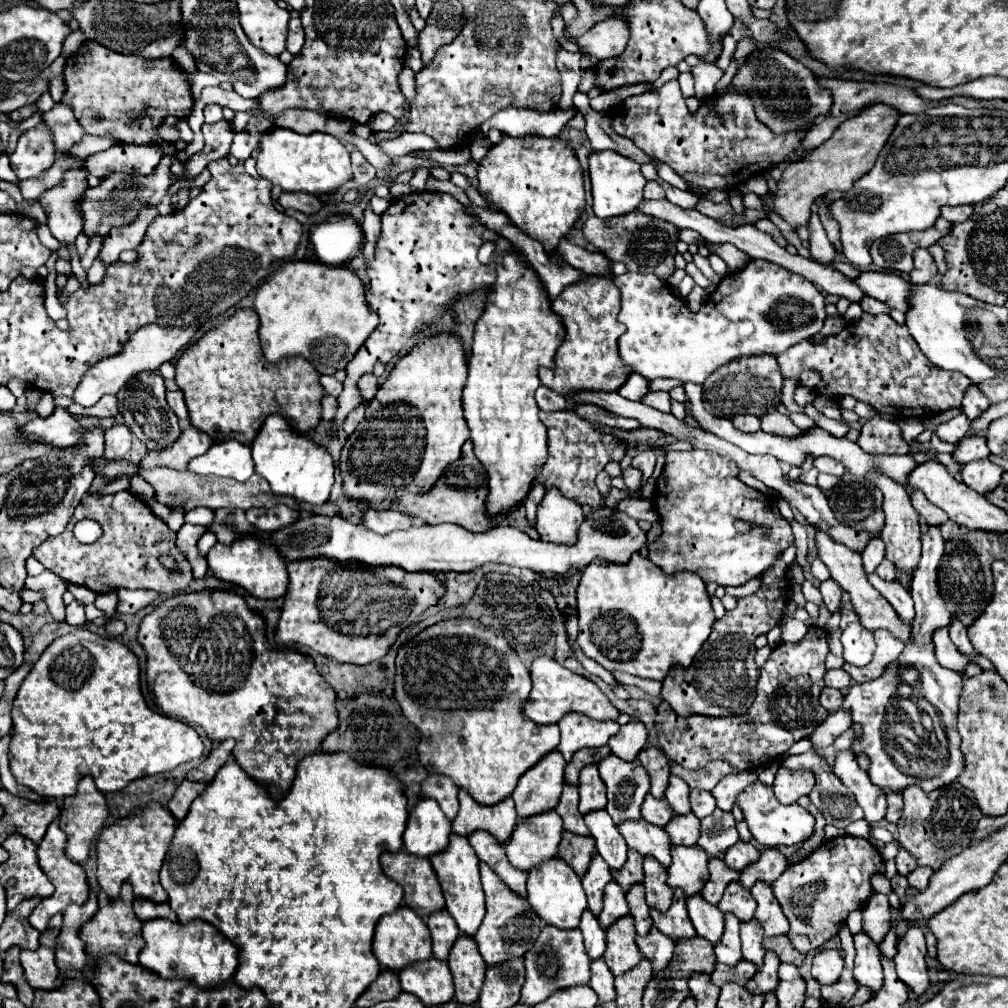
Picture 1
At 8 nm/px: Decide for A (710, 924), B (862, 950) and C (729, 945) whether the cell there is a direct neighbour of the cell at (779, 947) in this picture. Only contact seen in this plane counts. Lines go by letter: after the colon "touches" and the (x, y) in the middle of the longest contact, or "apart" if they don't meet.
A: apart
B: apart
C: apart

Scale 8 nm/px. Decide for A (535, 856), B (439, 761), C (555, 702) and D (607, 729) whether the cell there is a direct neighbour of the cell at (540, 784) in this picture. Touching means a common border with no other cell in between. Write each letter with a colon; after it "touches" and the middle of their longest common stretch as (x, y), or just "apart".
A: touches (537, 814)
B: touches (529, 769)
C: apart
D: touches (561, 755)

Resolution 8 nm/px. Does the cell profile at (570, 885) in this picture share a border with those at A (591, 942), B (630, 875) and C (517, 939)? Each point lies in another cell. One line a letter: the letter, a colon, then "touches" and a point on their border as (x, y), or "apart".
A: touches (580, 918)
B: apart
C: touches (534, 911)

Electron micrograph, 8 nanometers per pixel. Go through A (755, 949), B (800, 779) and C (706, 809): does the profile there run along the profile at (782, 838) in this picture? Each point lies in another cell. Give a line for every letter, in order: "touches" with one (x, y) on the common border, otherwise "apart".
A: apart
B: touches (779, 800)
C: apart

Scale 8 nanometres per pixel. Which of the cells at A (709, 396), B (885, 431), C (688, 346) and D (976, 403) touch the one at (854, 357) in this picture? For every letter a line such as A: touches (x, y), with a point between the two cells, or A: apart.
A: touches (779, 367)
B: touches (888, 414)
C: touches (794, 345)
D: touches (964, 395)

